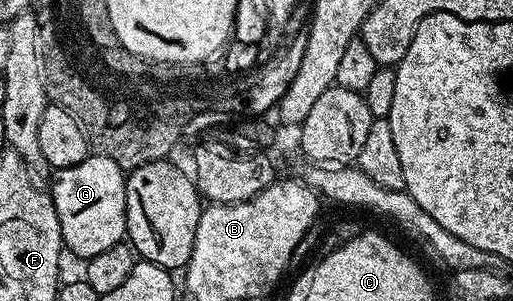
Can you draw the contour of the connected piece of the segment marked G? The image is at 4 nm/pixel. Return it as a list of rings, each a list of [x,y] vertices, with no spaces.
[[[91,153],[77,165],[58,168],[54,175],[49,194],[61,225],[63,246],[70,254],[72,251],[80,261],[86,261],[124,242],[127,234],[127,181],[125,171],[117,161]]]

